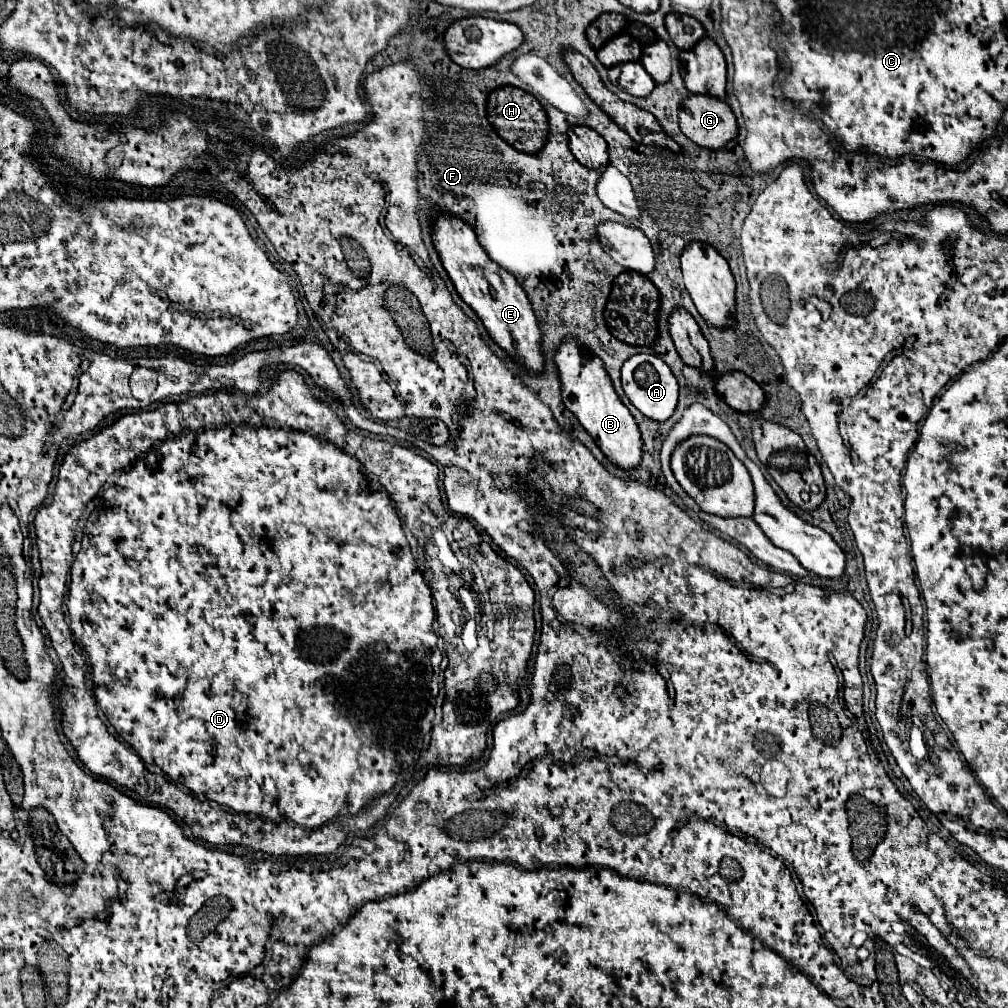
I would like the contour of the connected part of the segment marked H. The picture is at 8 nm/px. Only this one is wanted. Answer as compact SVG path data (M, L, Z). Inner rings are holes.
M504 86L504 90L490 92L486 112L488 112L490 124L496 128L500 138L504 138L518 152L536 154L536 152L542 150L542 146L546 146L548 132L550 132L550 122L548 122L546 110L538 102L538 98L534 98L532 94L528 94L528 92L524 92L516 86Z

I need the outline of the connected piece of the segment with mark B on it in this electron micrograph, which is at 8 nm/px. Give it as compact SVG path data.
M566 340L558 348L554 362L560 372L562 382L562 400L566 408L580 420L586 432L596 440L602 454L618 468L630 472L642 462L642 434L636 426L630 410L620 402L618 394L612 388L610 376L604 370L604 364L594 354L586 352L576 340Z

